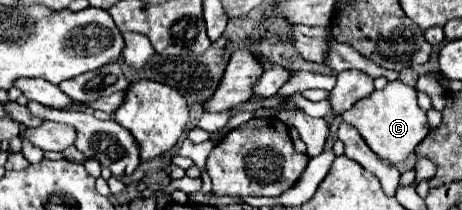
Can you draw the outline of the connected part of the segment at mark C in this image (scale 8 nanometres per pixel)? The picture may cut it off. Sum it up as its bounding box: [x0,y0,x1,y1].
[341,80,429,164]

